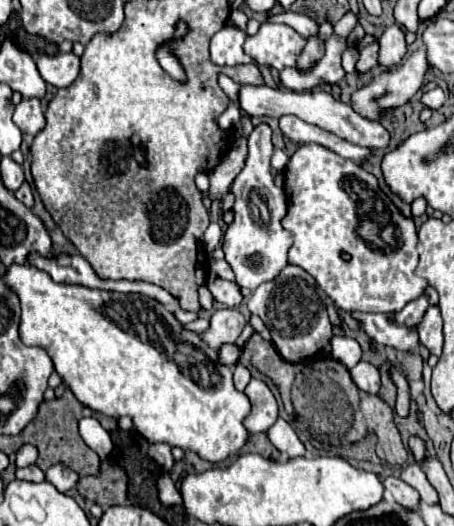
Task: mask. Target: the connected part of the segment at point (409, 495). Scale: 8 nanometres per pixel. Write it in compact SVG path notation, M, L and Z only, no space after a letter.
M387 476L383 478L383 486L393 494L393 498L405 506L405 508L417 508L419 506L419 494L417 490L413 490L411 486L407 486L403 480L395 478L395 476Z

